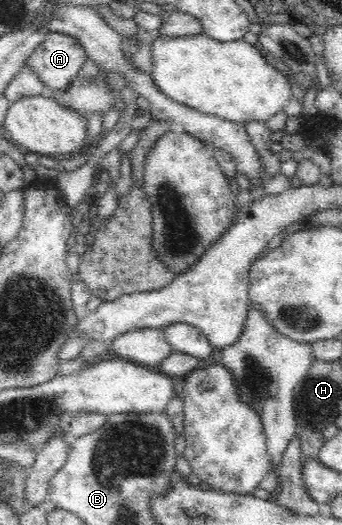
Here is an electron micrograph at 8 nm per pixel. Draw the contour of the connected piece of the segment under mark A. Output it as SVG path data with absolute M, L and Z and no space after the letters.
M50 32L29 55L26 64L51 92L63 92L80 75L88 57L83 46L69 34Z

